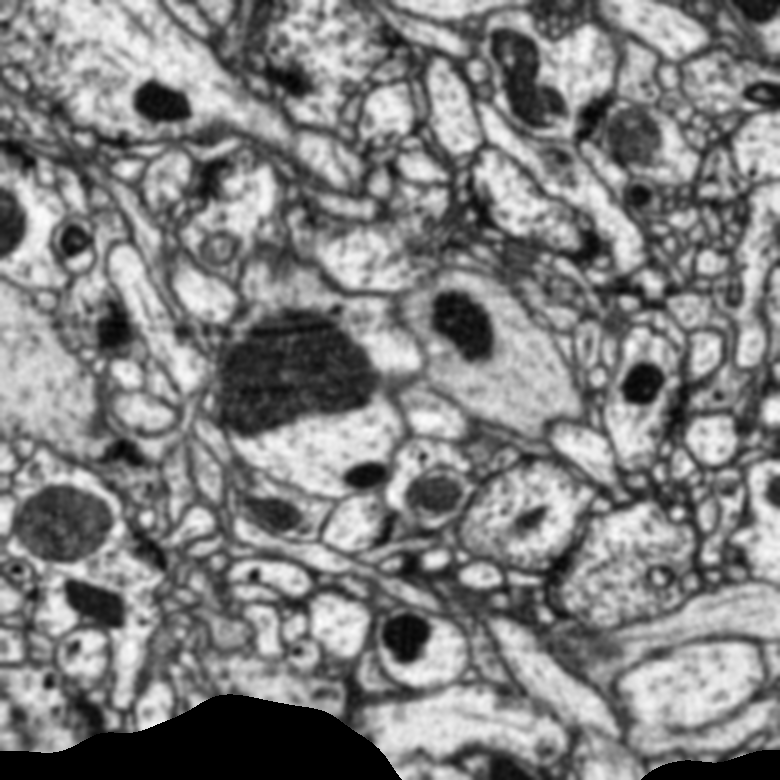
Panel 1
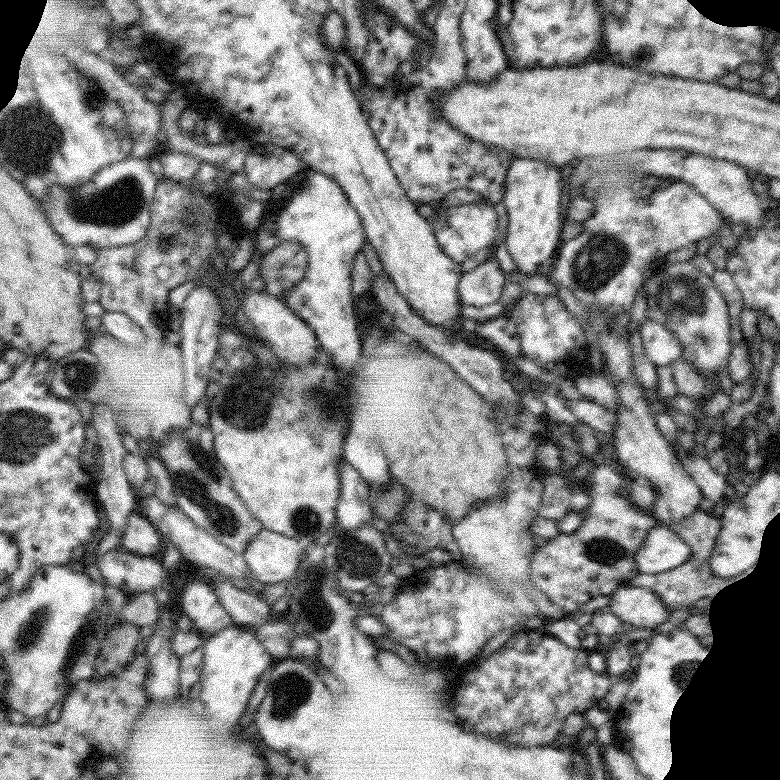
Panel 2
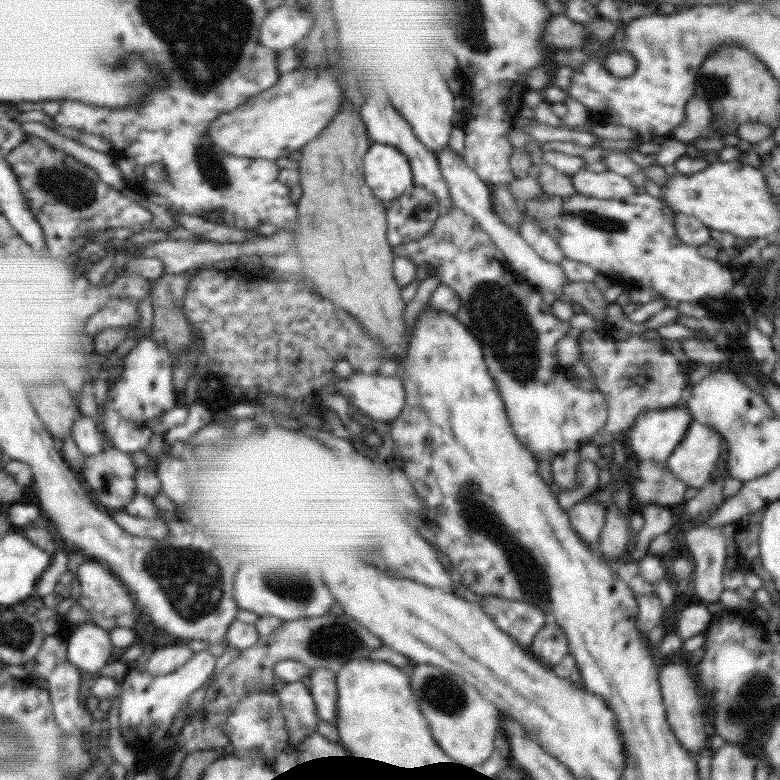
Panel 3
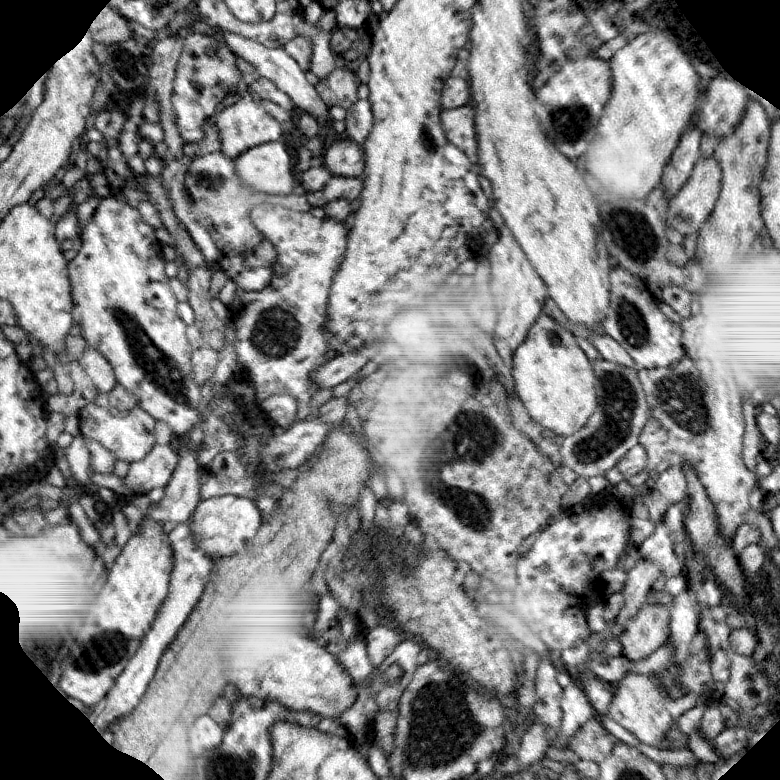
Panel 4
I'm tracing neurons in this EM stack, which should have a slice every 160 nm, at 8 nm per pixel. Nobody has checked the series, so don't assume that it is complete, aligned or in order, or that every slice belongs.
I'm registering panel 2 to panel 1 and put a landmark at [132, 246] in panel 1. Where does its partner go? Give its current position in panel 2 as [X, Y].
[185, 230]

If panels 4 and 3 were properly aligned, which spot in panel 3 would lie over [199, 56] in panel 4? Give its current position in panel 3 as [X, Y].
[773, 449]

